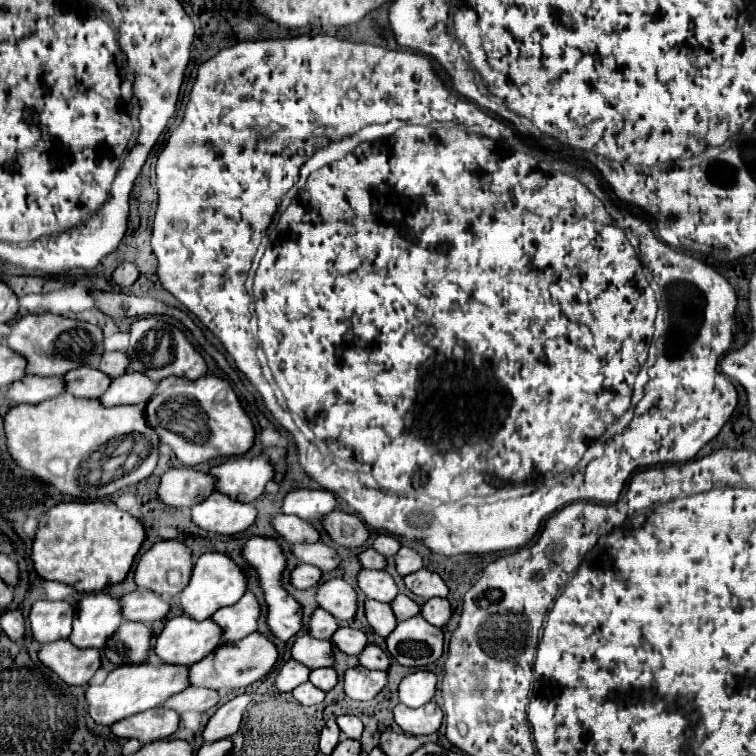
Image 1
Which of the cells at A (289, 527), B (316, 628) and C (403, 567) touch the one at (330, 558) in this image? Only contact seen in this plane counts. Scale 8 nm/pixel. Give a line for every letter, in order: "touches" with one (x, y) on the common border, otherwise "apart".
A: touches (305, 543)
B: apart
C: apart

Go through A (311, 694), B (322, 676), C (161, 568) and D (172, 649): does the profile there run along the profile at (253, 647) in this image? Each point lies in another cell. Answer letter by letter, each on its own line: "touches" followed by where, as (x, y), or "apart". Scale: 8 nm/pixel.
A: apart
B: apart
C: apart
D: touches (205, 655)

